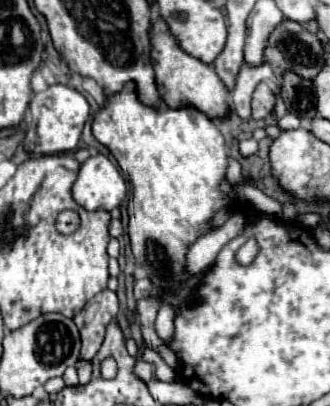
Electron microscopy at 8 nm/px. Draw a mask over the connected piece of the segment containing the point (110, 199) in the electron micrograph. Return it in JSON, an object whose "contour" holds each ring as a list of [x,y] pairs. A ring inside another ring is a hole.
{"contour":[[[96,154],[80,164],[78,178],[72,186],[72,198],[78,206],[82,206],[86,210],[112,210],[112,208],[120,206],[124,196],[126,196],[126,182],[124,182],[122,174],[118,172],[118,168],[107,156]]]}

